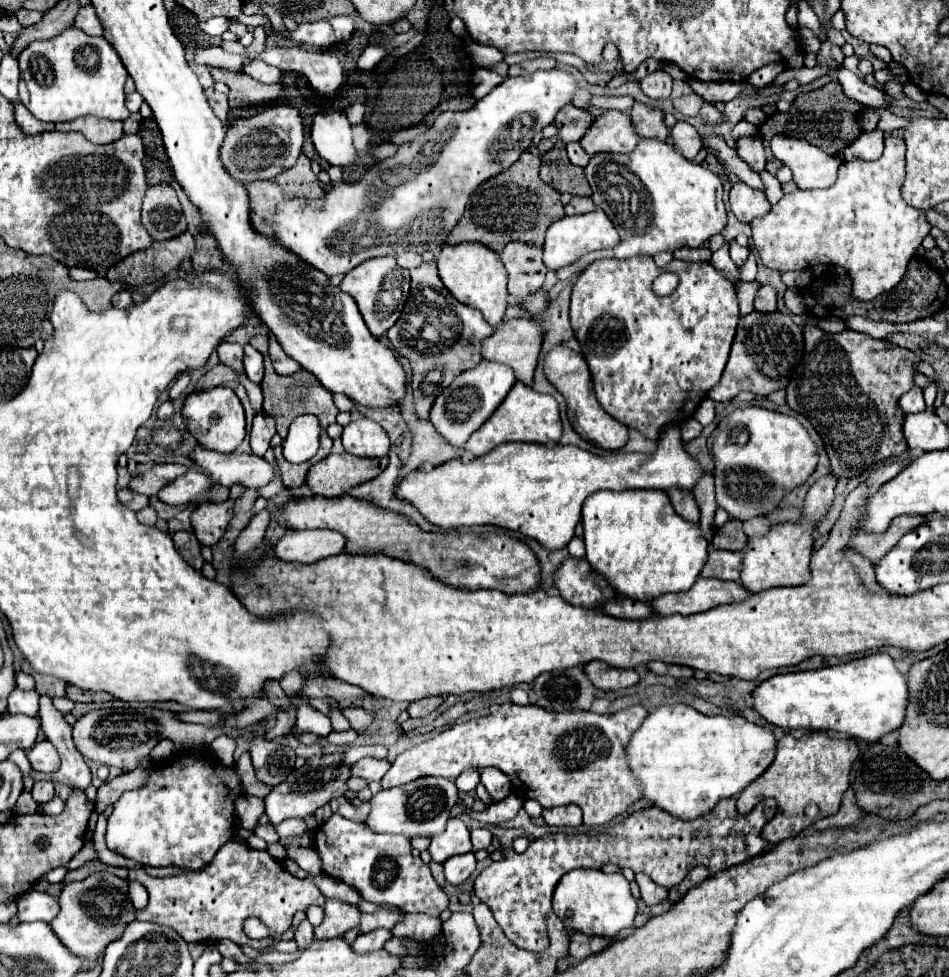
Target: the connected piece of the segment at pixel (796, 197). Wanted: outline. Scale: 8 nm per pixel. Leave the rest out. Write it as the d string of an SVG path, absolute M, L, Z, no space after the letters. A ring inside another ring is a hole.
M887 136L885 138L885 152L879 160L873 160L873 162L865 162L865 160L851 160L851 162L843 162L841 168L839 168L839 178L837 182L831 186L831 188L825 188L825 190L797 190L797 192L791 192L791 194L785 194L775 206L771 206L769 214L761 216L761 218L755 218L751 222L751 230L753 230L753 242L755 242L755 248L763 260L763 264L771 270L779 270L779 272L787 272L787 270L805 270L805 266L815 266L815 264L839 264L847 270L847 274L851 276L851 282L853 282L853 288L851 288L851 296L855 300L873 300L875 296L883 294L883 292L889 292L891 288L895 288L899 284L899 280L903 278L905 270L907 270L907 264L909 260L913 258L915 250L921 246L923 238L929 236L929 230L931 230L931 224L925 216L925 210L919 210L919 208L913 208L909 206L903 196L901 196L901 188L903 188L903 182L905 182L905 142L903 138L899 136Z

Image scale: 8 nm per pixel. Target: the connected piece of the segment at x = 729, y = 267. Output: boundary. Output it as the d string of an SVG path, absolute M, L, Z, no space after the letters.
M725 244L725 246L721 246L717 252L713 252L711 264L713 264L729 282L737 282L737 280L739 280L739 270L737 270L737 266L731 262L731 258L729 258L729 244Z

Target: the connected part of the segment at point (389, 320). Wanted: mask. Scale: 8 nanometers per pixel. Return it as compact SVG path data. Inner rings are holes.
M383 256L383 258L371 258L369 262L363 262L361 266L357 266L357 270L351 270L349 274L345 274L339 288L345 294L353 296L367 328L375 338L381 338L397 322L405 306L405 300L409 296L409 280L411 280L409 270L403 270L393 256Z

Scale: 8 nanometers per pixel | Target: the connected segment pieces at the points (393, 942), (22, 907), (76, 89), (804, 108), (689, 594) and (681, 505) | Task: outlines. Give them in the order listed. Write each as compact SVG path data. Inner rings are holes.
M393 937L385 945L384 949L392 955L405 956L408 954L407 949L400 938Z
M31 890L27 894L23 894L19 898L19 920L23 922L51 922L55 916L59 914L59 898L45 894L45 892L37 892Z
M67 28L55 38L31 42L19 54L21 104L43 122L69 122L79 116L127 120L123 86L129 78L115 48L105 38L87 36L79 28Z
M829 82L811 94L799 94L791 104L789 112L775 112L763 124L763 144L769 148L769 142L775 134L785 134L789 138L801 138L821 148L825 154L839 154L841 148L847 148L861 134L859 110L863 106L851 98L847 98L841 90L839 82Z
M697 578L697 582L677 594L661 594L651 602L657 616L691 616L699 612L707 612L721 604L733 604L749 598L751 592L743 588L739 582L725 582L715 578Z
M673 488L667 494L669 494L669 500L679 516L683 516L689 522L699 522L699 508L697 508L697 502L693 498L693 492Z

